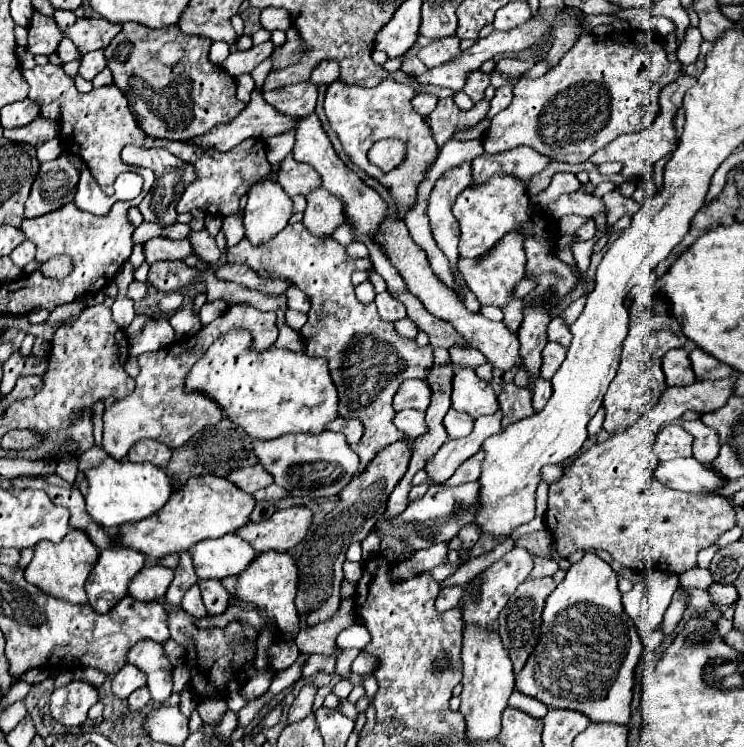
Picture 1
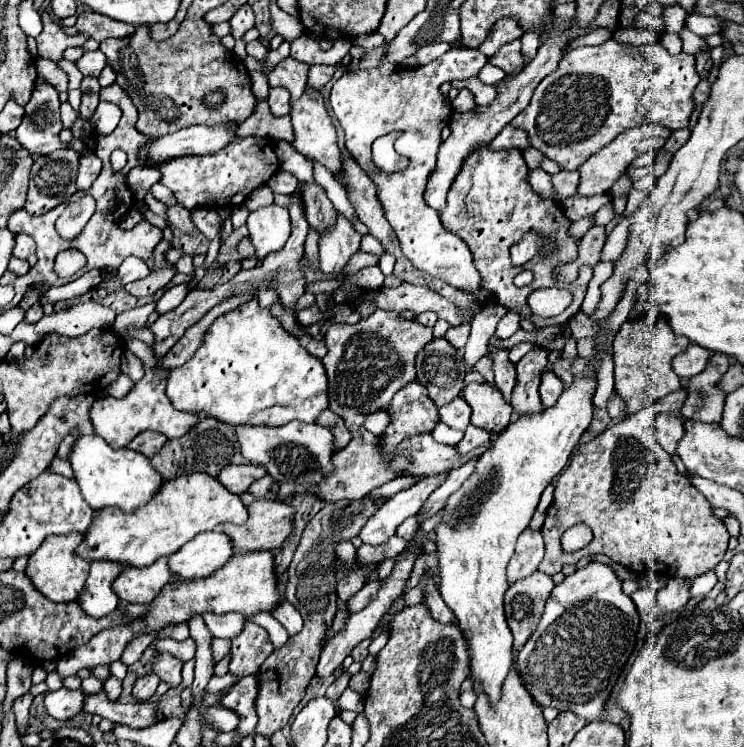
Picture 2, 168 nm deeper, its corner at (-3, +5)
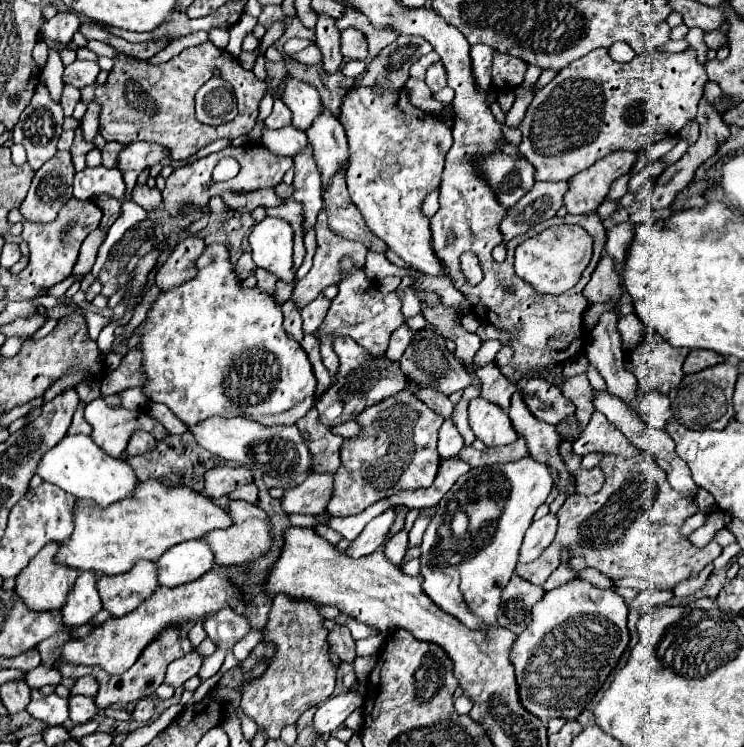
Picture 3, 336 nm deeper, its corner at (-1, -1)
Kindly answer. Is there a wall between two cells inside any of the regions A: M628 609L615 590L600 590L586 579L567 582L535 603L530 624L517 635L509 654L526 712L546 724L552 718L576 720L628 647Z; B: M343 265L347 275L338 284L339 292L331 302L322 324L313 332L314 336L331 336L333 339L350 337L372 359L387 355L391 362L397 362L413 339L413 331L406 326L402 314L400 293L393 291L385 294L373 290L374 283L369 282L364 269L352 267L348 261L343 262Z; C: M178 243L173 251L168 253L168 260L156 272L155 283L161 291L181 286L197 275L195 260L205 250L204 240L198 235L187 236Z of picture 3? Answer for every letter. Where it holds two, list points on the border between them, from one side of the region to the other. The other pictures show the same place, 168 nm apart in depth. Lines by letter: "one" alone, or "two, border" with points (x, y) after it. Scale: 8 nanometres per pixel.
A: one
B: two, border (405, 325), (402, 325), (389, 339), (386, 354)
C: one

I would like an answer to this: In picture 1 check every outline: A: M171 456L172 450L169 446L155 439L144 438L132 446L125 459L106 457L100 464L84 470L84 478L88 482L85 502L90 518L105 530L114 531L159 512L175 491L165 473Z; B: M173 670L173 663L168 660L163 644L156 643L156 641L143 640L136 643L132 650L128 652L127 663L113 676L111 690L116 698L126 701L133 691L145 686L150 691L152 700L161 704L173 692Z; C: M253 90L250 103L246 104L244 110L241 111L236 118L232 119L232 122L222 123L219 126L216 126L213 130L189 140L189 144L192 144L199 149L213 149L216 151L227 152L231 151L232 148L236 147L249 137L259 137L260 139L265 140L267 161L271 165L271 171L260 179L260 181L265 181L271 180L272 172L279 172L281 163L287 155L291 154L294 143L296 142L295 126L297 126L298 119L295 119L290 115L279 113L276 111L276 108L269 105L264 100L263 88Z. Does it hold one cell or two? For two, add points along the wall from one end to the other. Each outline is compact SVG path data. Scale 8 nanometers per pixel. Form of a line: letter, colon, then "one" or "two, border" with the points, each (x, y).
A: two, border (125, 459), (151, 462), (164, 469)
B: two, border (127, 662), (134, 664), (146, 676), (145, 686)
C: two, border (294, 128), (291, 127), (285, 132), (269, 136), (265, 140)

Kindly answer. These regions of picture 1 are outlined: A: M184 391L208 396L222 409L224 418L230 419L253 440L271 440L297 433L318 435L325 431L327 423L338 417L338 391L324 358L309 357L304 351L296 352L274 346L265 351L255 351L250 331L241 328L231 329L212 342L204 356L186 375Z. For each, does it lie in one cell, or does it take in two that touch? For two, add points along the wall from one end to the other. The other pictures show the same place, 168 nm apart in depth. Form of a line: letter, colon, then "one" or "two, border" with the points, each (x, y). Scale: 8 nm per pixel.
A: one

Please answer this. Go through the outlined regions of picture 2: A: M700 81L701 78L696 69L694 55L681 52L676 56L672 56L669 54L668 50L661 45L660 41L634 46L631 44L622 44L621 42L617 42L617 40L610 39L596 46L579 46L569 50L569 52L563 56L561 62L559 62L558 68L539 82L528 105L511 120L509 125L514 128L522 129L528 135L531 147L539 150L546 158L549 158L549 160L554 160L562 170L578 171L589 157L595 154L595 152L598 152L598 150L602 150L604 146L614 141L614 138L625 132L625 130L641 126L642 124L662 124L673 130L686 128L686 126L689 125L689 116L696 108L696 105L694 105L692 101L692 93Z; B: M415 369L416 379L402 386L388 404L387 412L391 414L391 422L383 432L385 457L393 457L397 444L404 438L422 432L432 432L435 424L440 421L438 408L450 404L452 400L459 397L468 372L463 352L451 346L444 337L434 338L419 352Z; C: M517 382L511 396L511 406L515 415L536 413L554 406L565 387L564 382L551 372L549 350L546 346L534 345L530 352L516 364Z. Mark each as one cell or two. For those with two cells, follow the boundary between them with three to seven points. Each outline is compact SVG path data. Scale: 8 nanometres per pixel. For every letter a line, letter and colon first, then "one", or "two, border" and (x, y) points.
A: one
B: two, border (416, 378), (426, 389), (428, 396), (437, 409)
C: two, border (549, 369), (541, 375), (538, 385), (539, 398), (544, 407)

